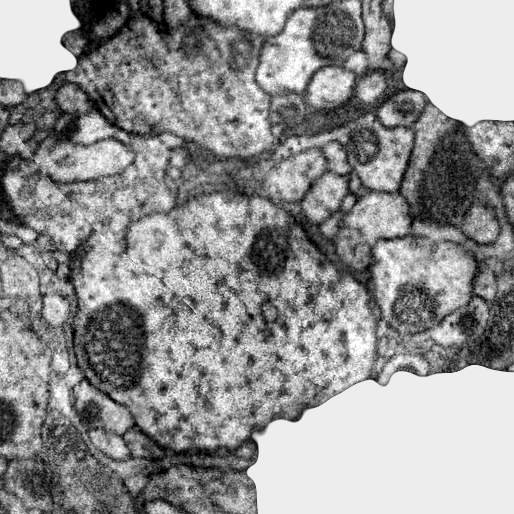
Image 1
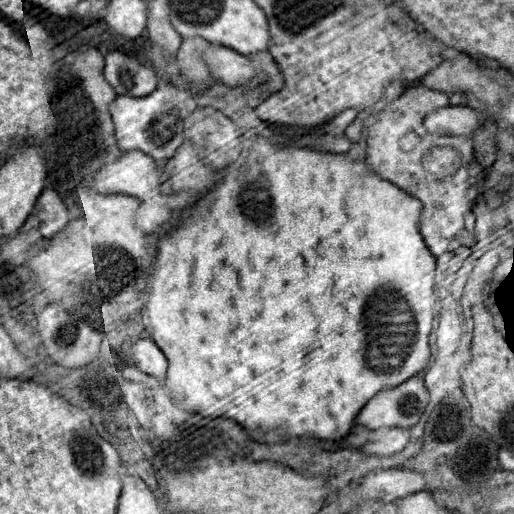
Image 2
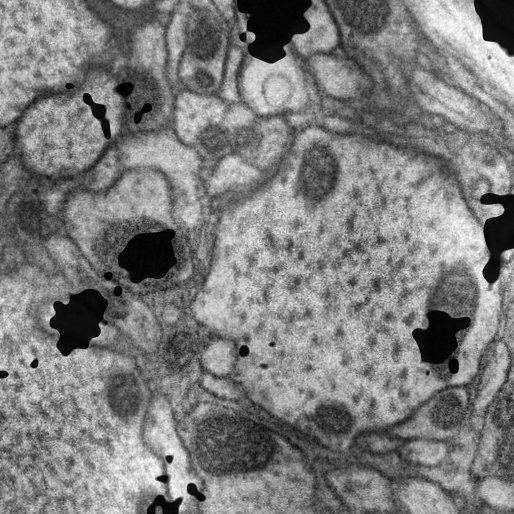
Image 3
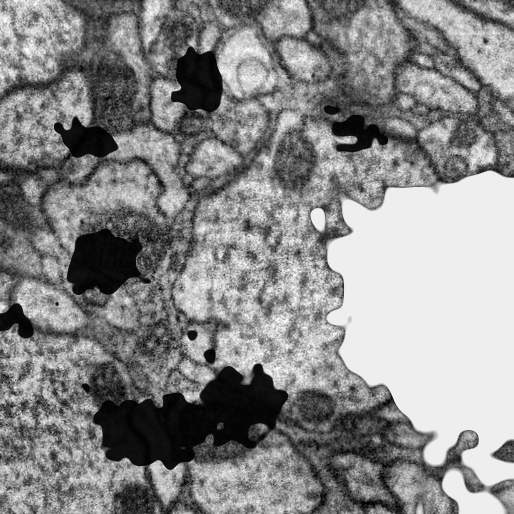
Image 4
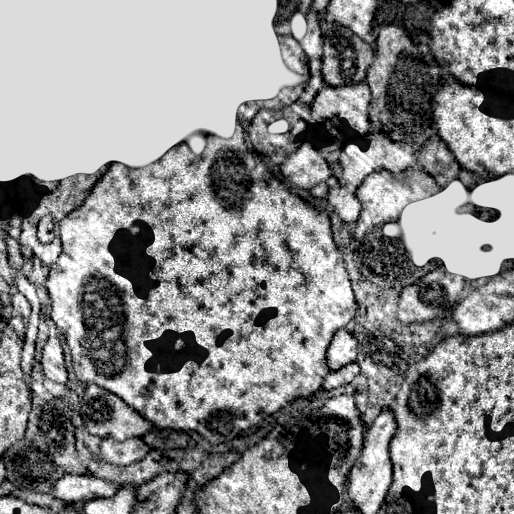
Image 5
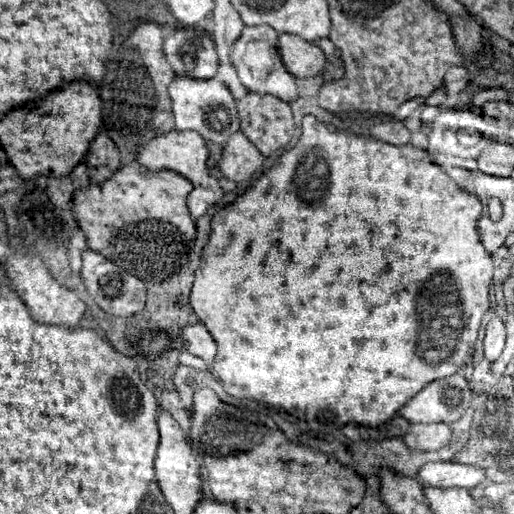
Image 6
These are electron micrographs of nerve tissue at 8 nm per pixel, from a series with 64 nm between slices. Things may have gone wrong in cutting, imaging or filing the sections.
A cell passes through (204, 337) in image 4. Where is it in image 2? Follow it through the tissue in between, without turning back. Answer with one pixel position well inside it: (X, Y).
(144, 353)

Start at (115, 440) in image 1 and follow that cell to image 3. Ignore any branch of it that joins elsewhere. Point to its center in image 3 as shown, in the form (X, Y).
(416, 452)

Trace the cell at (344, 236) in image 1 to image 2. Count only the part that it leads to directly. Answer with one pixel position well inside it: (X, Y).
(134, 173)

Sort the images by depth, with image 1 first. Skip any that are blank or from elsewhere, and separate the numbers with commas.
1, 2, 6, 5, 4, 3

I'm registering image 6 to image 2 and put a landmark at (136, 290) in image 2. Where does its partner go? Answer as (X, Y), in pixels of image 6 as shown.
(188, 272)

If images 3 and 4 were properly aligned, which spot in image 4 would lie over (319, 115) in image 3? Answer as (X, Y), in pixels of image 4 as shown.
(293, 99)

